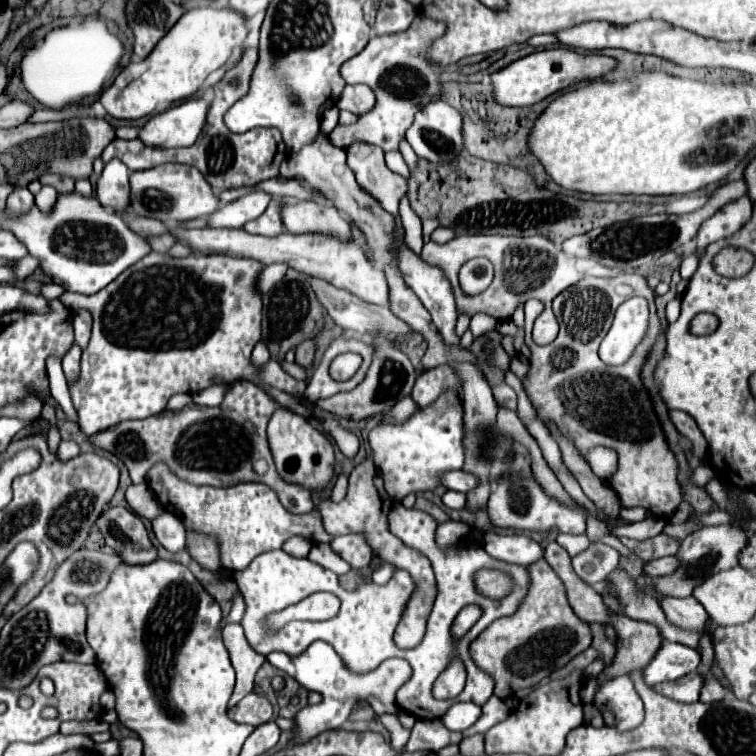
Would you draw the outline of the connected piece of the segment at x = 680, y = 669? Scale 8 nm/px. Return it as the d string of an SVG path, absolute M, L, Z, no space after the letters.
M664 641L652 663L644 669L644 679L648 687L660 683L660 681L674 681L678 677L684 677L700 665L700 653L692 647L686 647L682 643L670 643Z

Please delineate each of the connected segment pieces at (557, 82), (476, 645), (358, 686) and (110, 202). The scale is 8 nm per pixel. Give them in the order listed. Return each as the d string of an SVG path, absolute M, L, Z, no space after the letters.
M544 49L538 53L532 53L528 57L522 57L508 67L504 67L498 73L492 73L492 85L494 85L494 97L500 105L510 105L510 107L528 107L538 101L542 101L548 95L554 95L568 85L586 81L586 79L598 79L616 69L618 61L612 57L604 55L584 55L572 49Z
M544 559L528 565L530 585L524 603L514 615L496 619L470 647L472 661L494 679L494 695L506 699L518 689L528 689L546 679L552 671L564 667L572 657L590 647L592 635L586 621L572 613L566 599L566 587Z
M314 641L298 657L290 657L286 653L270 653L266 659L274 667L278 667L278 669L286 671L288 675L292 675L308 691L318 691L324 697L322 703L308 705L308 707L304 707L304 709L300 709L296 713L294 727L292 727L292 733L294 733L292 745L306 743L306 741L314 739L316 735L320 735L320 733L324 733L328 729L340 729L344 725L344 721L348 719L354 703L358 703L360 699L368 701L372 705L372 709L376 711L376 715L382 715L382 713L398 713L395 694L412 675L411 666L404 659L386 659L376 670L370 673L352 675L342 665L342 661L336 655L336 651L332 649L332 645L328 645L326 641Z
M112 159L104 165L104 171L98 179L98 201L104 207L122 213L128 209L128 177L130 171L120 159Z

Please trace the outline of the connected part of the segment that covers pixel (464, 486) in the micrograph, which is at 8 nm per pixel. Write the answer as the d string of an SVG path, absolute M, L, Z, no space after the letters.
M448 471L448 475L444 475L444 483L442 485L446 489L466 493L476 485L476 477L470 475L470 473L464 473L464 471Z

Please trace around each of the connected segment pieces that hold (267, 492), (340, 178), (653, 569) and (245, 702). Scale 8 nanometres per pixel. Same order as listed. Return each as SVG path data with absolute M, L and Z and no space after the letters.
M158 463L146 475L148 487L158 495L162 507L182 519L188 531L200 531L204 535L216 535L220 539L220 561L228 571L242 571L250 561L266 551L280 549L282 543L294 535L316 539L316 543L330 543L332 537L324 531L318 513L292 515L278 501L276 493L264 483L238 483L234 487L196 487L168 471L164 463Z
M318 135L312 143L304 145L298 153L292 153L282 165L280 165L280 177L296 177L300 175L312 189L320 191L324 201L334 205L342 217L350 219L368 239L368 245L374 251L376 263L378 265L386 265L392 255L388 253L388 245L392 243L392 229L394 229L394 219L390 213L386 213L380 203L376 199L372 199L368 193L364 193L360 189L360 185L356 183L352 171L346 165L346 153L344 149L332 147L332 143L328 143L326 135Z
M664 557L664 559L654 559L644 563L644 573L646 575L668 575L678 567L678 559L676 557Z
M248 693L238 705L234 705L228 711L228 717L236 723L248 723L248 725L262 725L272 719L272 705L264 695Z

